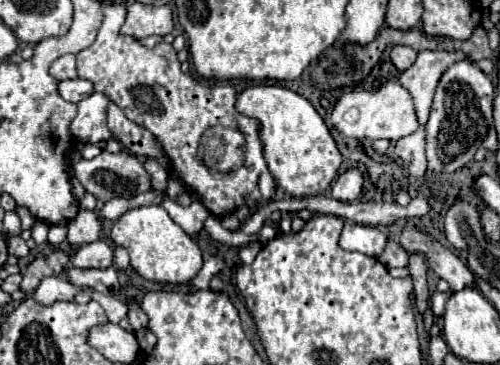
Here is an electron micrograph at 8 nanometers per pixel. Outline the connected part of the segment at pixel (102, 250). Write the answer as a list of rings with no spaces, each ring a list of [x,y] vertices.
[[[96,240],[80,246],[70,258],[72,266],[78,268],[110,268],[112,266],[112,248],[104,240]]]

